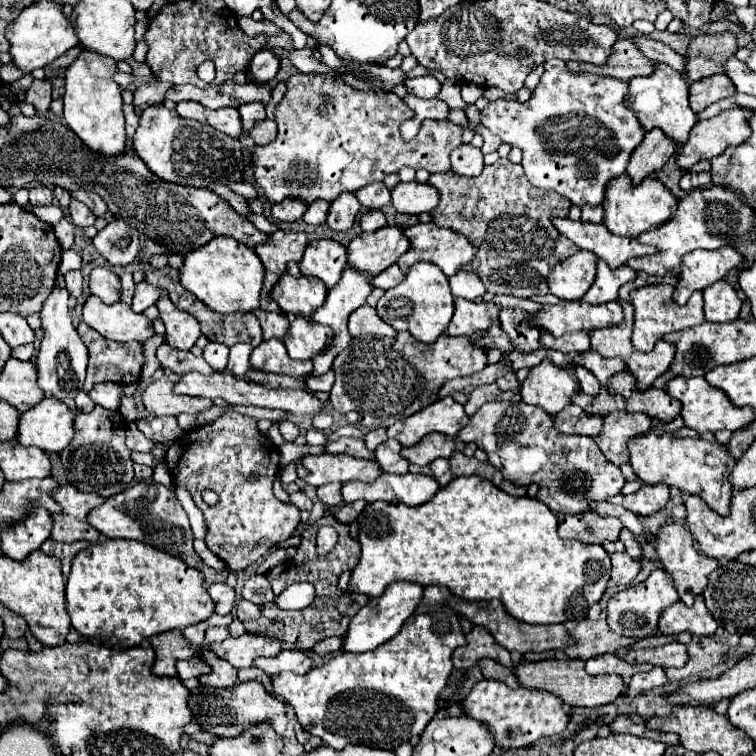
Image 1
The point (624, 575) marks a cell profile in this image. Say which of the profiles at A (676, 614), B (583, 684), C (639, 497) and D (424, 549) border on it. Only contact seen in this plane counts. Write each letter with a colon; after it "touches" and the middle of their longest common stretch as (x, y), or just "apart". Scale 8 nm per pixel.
A: apart
B: apart
C: apart
D: touches (611, 568)

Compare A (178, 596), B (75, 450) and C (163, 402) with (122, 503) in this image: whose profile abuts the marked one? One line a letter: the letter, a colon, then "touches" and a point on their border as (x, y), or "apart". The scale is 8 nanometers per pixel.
A: touches (146, 543)
B: touches (121, 491)
C: apart

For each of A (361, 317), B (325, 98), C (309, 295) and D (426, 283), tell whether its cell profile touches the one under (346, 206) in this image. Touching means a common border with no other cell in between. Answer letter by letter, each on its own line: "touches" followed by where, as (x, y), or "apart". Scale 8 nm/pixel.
A: apart
B: touches (342, 192)
C: apart
D: apart

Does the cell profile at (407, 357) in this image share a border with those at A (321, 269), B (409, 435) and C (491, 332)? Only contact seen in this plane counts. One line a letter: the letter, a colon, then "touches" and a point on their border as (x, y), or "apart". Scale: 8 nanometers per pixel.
A: apart
B: touches (412, 414)
C: touches (468, 337)

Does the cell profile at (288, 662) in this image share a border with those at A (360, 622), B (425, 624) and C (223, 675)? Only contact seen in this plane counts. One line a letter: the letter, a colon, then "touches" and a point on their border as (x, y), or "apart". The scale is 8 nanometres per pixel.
A: apart
B: touches (293, 672)
C: apart

